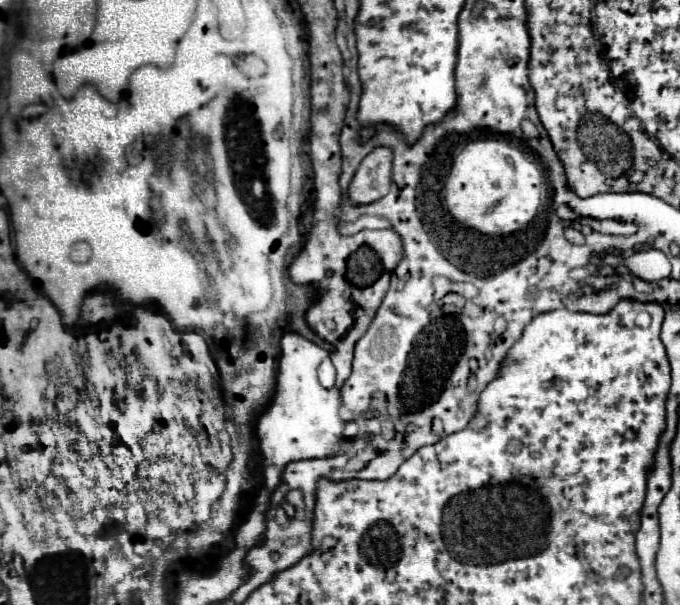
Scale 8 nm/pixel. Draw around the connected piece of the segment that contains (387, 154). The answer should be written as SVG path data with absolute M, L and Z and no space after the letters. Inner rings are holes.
M376 148L368 154L360 168L356 170L354 180L350 182L350 200L354 204L370 204L380 200L390 190L390 170L392 170L392 150Z

